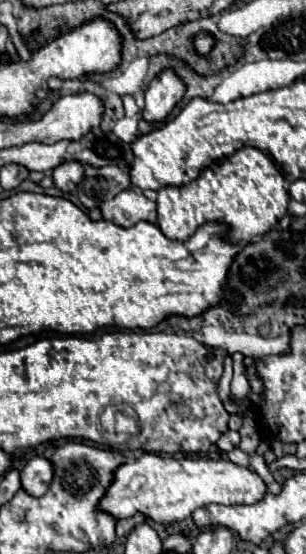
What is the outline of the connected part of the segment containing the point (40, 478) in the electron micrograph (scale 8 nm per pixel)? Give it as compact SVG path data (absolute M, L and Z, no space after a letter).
M37 456L29 460L21 470L21 488L33 498L41 498L51 482L51 476L53 476L53 466L49 466L49 460Z

